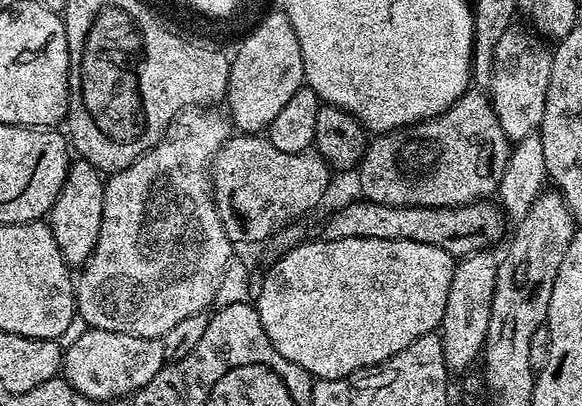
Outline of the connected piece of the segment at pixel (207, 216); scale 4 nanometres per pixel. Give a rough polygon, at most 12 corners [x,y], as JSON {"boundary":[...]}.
{"boundary":[[192,108],[105,181],[74,282],[89,328],[163,339],[234,258],[230,137]]}

